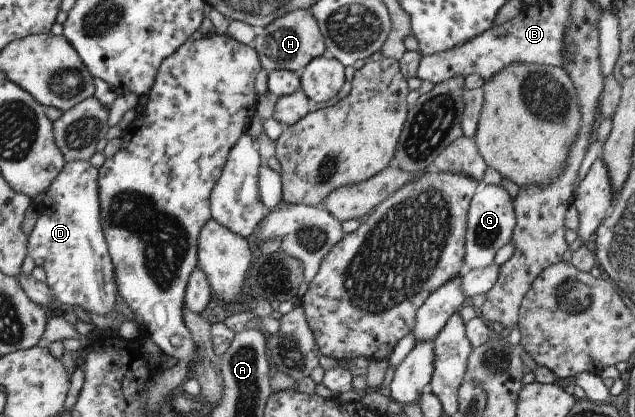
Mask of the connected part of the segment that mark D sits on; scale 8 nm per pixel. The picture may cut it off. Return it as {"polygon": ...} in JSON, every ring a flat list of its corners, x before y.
{"polygon":[[88,160,65,162,43,195,43,211,26,237,26,255,43,269,44,283,52,297,59,305,80,307,82,317,85,312,111,313,117,294,113,265,100,225,97,175,98,169,91,167]]}

